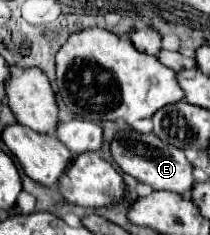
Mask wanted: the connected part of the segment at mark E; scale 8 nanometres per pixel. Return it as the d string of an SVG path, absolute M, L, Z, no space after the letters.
M135 130L119 132L117 138L111 140L111 156L125 174L149 184L153 190L173 190L177 194L185 194L193 186L193 166L185 158L183 150L165 144L155 134L141 134Z

